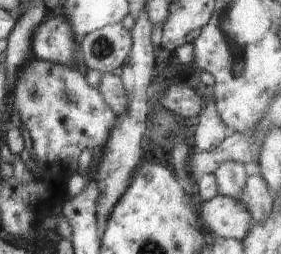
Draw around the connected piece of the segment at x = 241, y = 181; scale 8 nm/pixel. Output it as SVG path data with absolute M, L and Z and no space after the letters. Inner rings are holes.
M226 161L214 171L219 194L240 199L240 193L244 193L246 179L251 174L251 168L245 165L238 161Z

